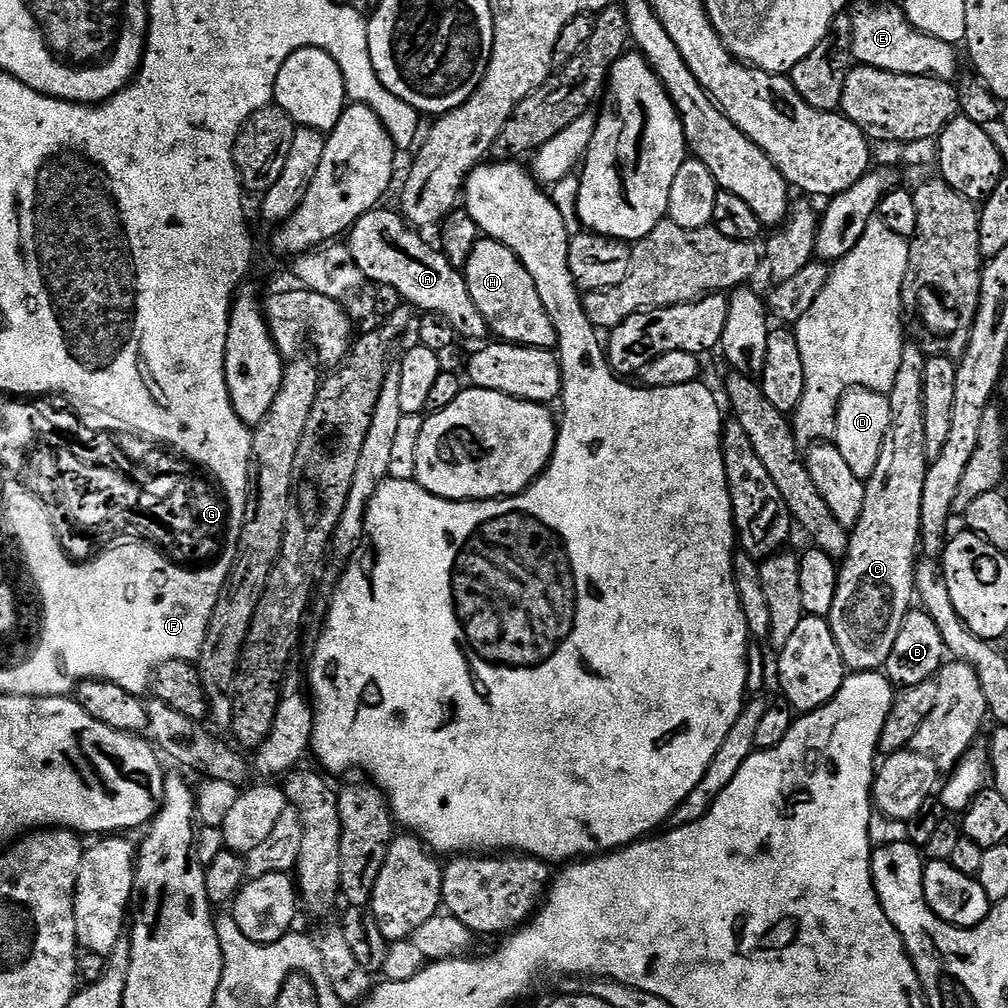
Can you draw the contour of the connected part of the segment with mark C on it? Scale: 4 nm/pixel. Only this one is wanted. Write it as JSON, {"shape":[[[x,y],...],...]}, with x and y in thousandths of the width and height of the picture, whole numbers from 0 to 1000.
{"shape":[[[898,340],[895,347],[895,363],[891,363],[891,375],[887,375],[885,388],[880,390],[883,399],[883,427],[879,427],[879,438],[875,438],[875,451],[867,470],[859,477],[859,498],[855,498],[855,514],[843,525],[841,549],[832,561],[831,585],[827,585],[827,601],[823,601],[820,617],[827,625],[827,637],[835,645],[838,664],[845,667],[868,667],[876,664],[891,625],[907,599],[909,581],[909,544],[914,543],[915,486],[919,486],[919,470],[923,453],[919,446],[919,415],[917,414],[917,372],[919,371],[919,349],[912,340]]]}

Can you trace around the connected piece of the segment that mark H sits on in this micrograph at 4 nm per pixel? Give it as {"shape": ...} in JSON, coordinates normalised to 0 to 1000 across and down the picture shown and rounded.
{"shape":[[[476,236],[458,269],[466,296],[470,296],[470,304],[474,304],[489,334],[505,341],[518,341],[521,345],[548,347],[553,344],[550,319],[542,304],[538,304],[538,296],[534,294],[530,276],[526,276],[526,268],[518,264],[510,248],[498,244],[498,240],[493,238]]]}

